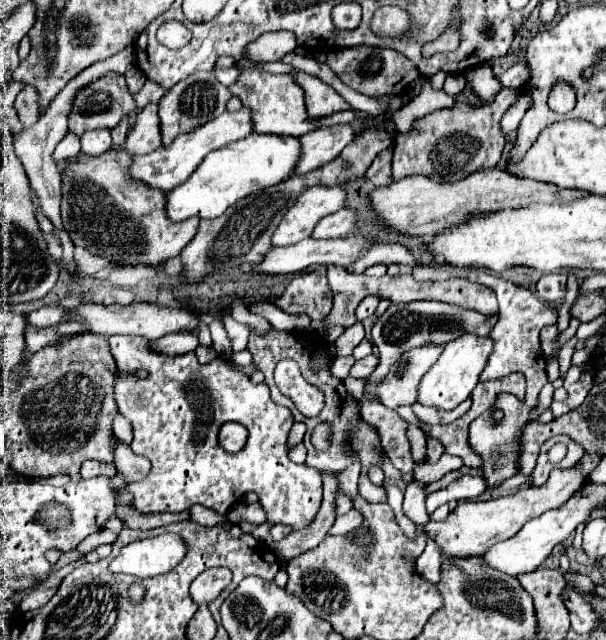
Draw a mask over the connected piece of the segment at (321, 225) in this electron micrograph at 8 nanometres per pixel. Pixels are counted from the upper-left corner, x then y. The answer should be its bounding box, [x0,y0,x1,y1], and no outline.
[314,210,356,240]

